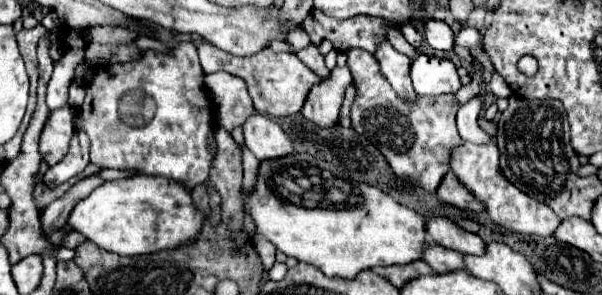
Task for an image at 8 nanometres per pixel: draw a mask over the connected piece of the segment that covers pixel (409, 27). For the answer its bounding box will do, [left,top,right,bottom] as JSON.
[402,21,422,49]

